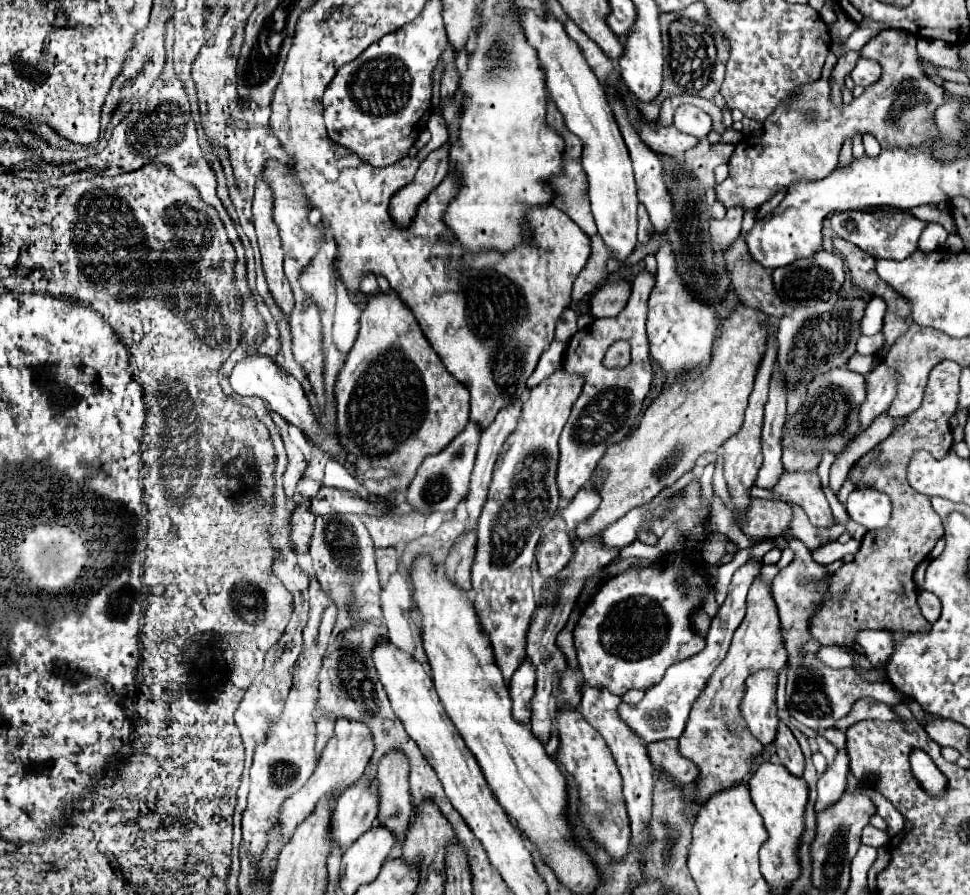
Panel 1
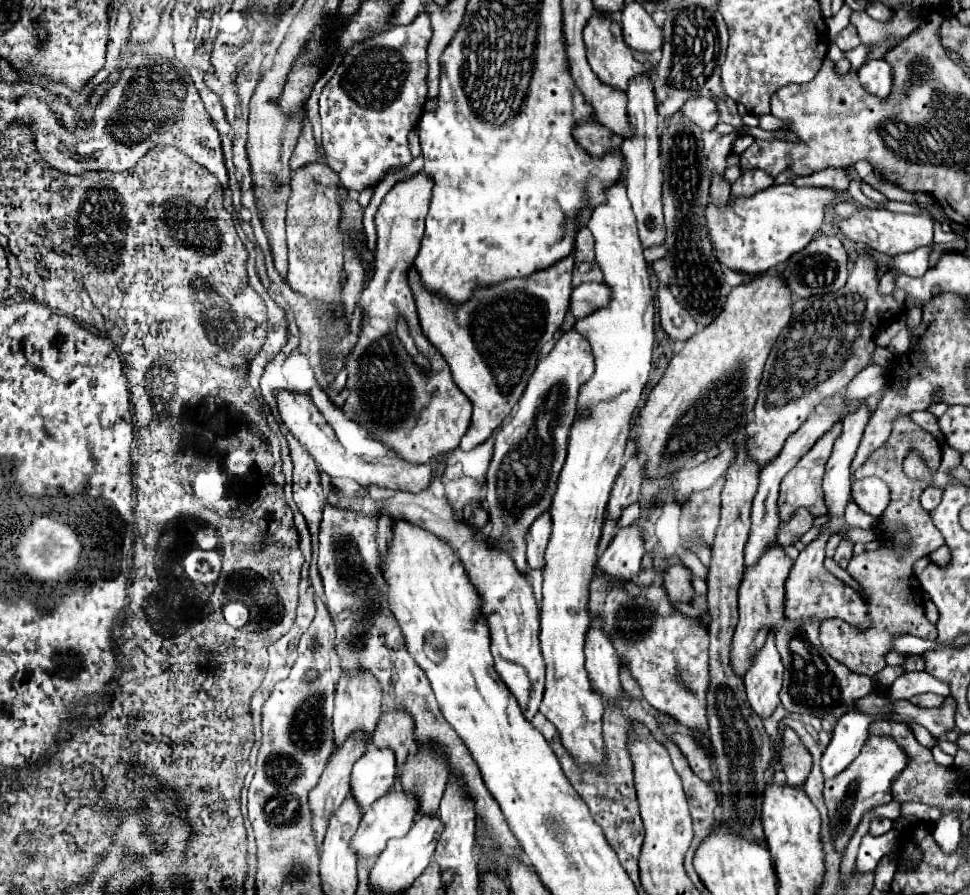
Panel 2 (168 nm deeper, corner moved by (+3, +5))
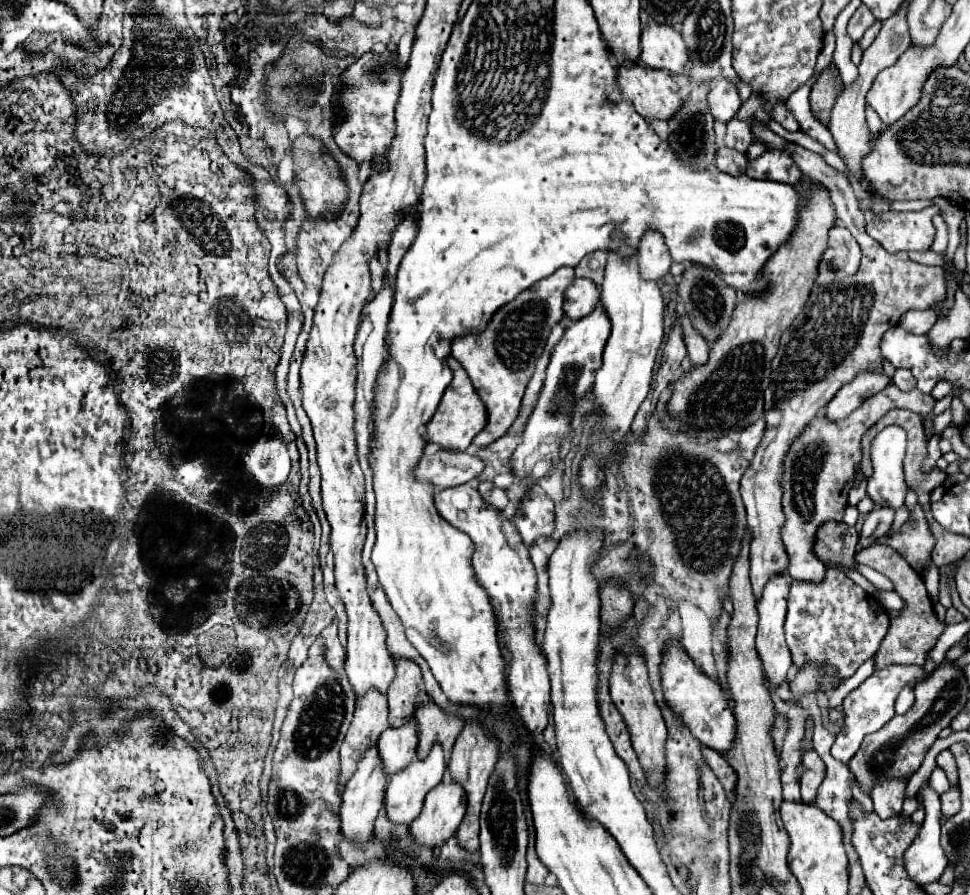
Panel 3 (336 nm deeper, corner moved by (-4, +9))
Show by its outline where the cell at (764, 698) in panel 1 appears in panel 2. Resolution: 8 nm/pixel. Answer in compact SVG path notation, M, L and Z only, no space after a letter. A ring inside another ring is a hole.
M770 632L768 644L764 644L764 648L756 654L752 670L744 676L748 704L762 720L770 718L780 704L778 692L782 688L782 672L784 666L774 646L774 632Z

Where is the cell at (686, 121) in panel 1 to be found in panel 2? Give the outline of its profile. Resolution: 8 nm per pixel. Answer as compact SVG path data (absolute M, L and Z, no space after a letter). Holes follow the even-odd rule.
M704 98L686 100L680 114L692 120L702 130L712 130L718 124L718 112L714 100L704 100Z

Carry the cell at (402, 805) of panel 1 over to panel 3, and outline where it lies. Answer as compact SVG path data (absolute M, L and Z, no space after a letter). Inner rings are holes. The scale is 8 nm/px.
M399 658L397 674L387 692L391 726L401 726L413 716L415 704L425 696L423 688L425 686L423 686L421 668L409 658Z

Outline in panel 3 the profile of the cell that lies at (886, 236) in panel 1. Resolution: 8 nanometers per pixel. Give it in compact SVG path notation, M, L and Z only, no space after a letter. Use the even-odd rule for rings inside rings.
M937 206L921 212L881 212L867 222L867 234L891 254L901 250L929 250L935 240L935 214L941 214Z

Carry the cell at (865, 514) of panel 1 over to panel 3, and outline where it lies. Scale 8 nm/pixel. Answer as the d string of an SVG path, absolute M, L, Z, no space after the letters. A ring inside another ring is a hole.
M887 426L871 442L873 476L867 484L867 494L877 506L901 508L907 494L907 484L903 478L903 458L905 458L907 436L899 426Z

